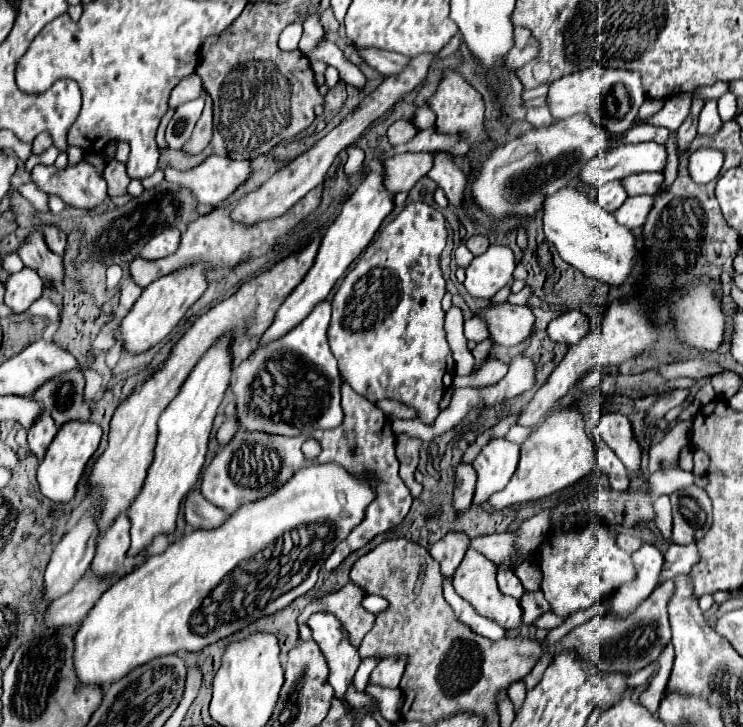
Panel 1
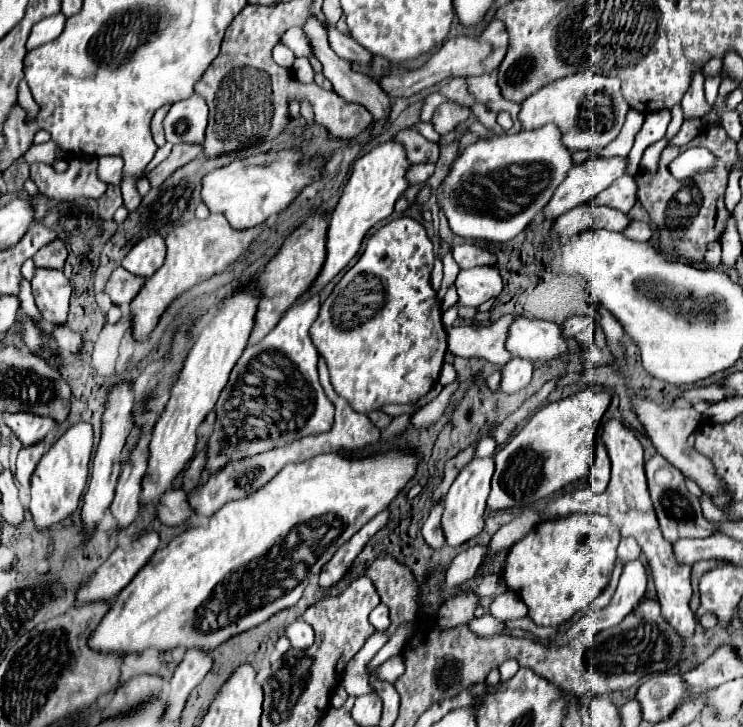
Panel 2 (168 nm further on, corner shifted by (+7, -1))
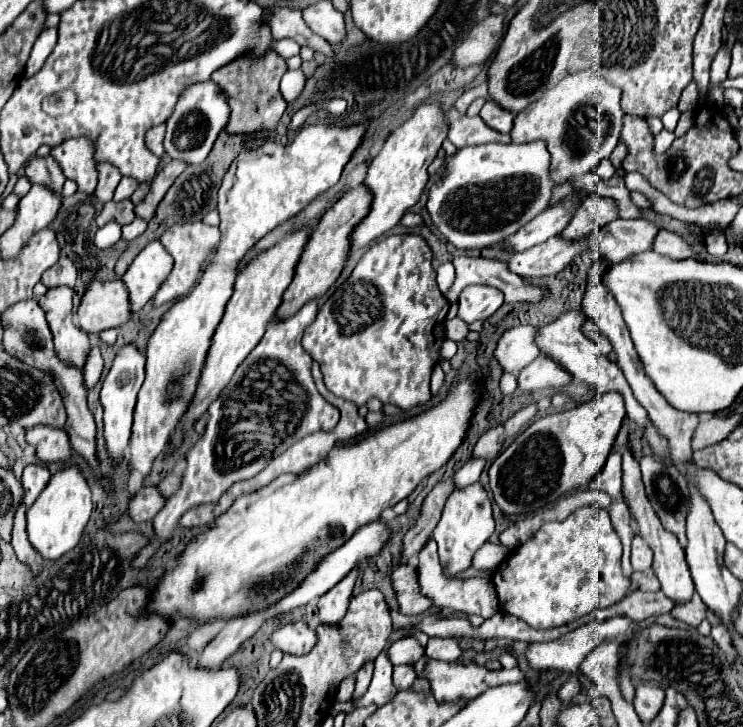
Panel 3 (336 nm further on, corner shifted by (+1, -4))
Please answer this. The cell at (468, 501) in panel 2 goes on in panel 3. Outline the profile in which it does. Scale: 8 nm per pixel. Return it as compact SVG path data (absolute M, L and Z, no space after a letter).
M478 482L478 484L470 484L468 488L460 488L460 490L452 492L444 504L442 518L432 534L432 538L438 542L438 554L440 554L444 574L458 574L458 572L466 570L472 562L474 552L482 544L488 542L492 532L494 532L492 502L490 502L484 486Z

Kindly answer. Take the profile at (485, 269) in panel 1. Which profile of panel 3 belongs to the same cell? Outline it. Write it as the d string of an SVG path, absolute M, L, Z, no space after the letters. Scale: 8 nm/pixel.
M468 286L464 292L460 292L460 310L458 316L472 324L474 320L486 320L492 316L504 302L504 294L498 288L488 288L488 286Z

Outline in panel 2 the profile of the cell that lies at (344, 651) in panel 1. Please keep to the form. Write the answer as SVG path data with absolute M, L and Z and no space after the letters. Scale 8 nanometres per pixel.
M302 619L290 623L284 631L284 637L290 641L290 647L302 649L302 647L310 647L314 643L314 631L310 629L310 625Z

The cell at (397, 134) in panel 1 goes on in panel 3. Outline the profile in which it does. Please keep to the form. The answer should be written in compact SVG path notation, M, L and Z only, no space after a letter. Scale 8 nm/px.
M266 50L264 56L250 58L240 56L218 68L210 78L212 82L224 88L224 96L228 96L230 106L230 120L228 120L228 134L254 134L260 130L274 130L284 114L284 98L280 92L280 78L286 72L284 58L278 56L274 50Z

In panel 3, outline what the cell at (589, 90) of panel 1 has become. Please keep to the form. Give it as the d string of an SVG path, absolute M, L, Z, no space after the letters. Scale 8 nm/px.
M594 70L570 74L514 118L514 128L510 132L512 142L520 144L538 138L546 140L548 150L552 154L550 164L552 180L556 184L574 180L582 172L594 170L598 162L602 158L608 158L616 148L624 118L624 112L620 108L620 96L622 96L620 88L612 86Z

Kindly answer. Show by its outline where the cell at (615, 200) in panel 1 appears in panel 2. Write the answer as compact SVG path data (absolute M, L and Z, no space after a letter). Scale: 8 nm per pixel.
M584 203L578 209L558 217L552 225L552 231L556 237L574 237L588 229L608 229L608 231L624 233L628 225L630 225L628 215L618 213L616 209L592 207Z

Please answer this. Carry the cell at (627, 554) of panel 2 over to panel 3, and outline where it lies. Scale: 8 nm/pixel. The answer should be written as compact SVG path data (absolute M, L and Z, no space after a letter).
M632 538L632 568L634 570L648 570L652 566L652 550L650 546L640 538Z

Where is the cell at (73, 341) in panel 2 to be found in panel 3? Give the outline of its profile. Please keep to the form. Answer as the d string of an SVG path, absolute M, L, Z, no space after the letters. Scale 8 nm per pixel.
M92 346L88 352L88 362L84 364L84 384L86 388L92 388L98 380L100 380L100 372L102 372L102 356L98 346Z

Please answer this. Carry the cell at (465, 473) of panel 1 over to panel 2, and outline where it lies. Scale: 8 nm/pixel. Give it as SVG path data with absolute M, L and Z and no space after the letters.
M438 501L438 505L432 507L430 517L422 525L422 537L430 549L444 545L444 537L442 537L442 529L440 529L440 517L442 517L442 501Z

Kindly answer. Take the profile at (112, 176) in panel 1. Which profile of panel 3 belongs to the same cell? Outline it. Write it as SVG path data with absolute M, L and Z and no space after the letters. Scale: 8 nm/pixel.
M112 200L112 202L104 204L102 212L96 216L96 224L98 224L98 228L102 228L110 220L116 220L120 224L128 224L128 222L132 222L132 218L134 218L132 200L122 200L122 202Z

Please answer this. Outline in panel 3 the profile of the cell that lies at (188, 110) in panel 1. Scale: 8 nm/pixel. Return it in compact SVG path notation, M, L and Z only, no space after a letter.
M212 80L186 88L186 92L180 96L180 100L174 108L174 114L166 122L166 126L168 126L166 138L164 138L166 154L170 158L184 160L186 164L204 162L212 150L216 136L228 124L228 116L230 116L230 112L228 112L228 104L224 100L224 94Z

